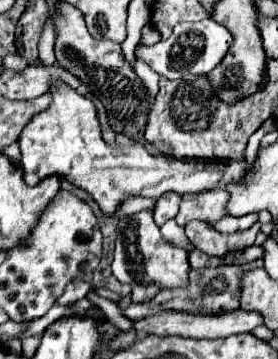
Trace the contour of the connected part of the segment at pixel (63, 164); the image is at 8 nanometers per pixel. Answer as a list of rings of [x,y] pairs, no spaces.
[[[62,80],[50,84],[48,92],[52,94],[50,106],[36,114],[18,138],[24,182],[28,186],[36,186],[36,182],[48,176],[66,178],[76,188],[86,190],[96,200],[104,216],[114,216],[128,196],[160,198],[166,192],[194,194],[216,186],[224,188],[228,182],[236,182],[244,176],[246,162],[166,160],[148,154],[140,144],[108,146],[100,134],[96,108],[86,96],[72,90]]]

